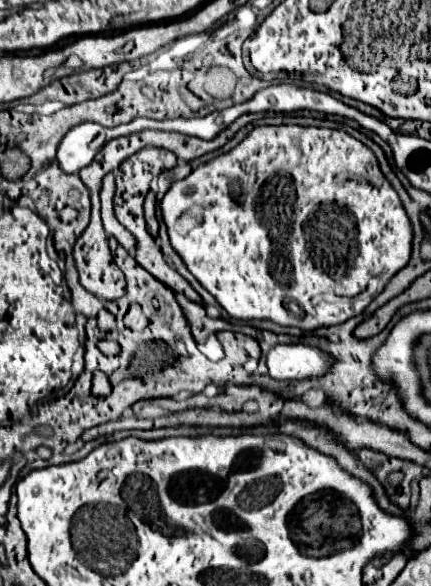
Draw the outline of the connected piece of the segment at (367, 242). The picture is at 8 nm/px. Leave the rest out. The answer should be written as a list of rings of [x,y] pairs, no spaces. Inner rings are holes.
[[[301,125],[255,127],[235,149],[211,159],[209,163],[199,165],[187,179],[175,181],[171,189],[165,193],[161,201],[161,209],[163,209],[165,225],[169,229],[171,245],[183,257],[187,269],[199,279],[199,283],[235,319],[245,319],[245,321],[271,319],[279,325],[293,325],[301,329],[317,329],[317,327],[329,327],[335,323],[345,323],[347,319],[359,315],[385,289],[389,279],[407,265],[409,255],[411,255],[411,241],[413,241],[413,231],[411,231],[407,213],[395,189],[381,173],[375,155],[369,157],[369,153],[373,153],[369,147],[365,147],[361,141],[353,139],[345,131],[337,131],[337,129],[301,127]],[[353,161],[365,161],[365,163],[357,163],[359,169],[357,165],[355,169],[347,169],[345,165],[353,165]],[[273,173],[277,173],[277,177],[283,177],[283,179],[271,179],[271,185],[261,185],[261,181],[265,181],[265,177],[273,177]]]

